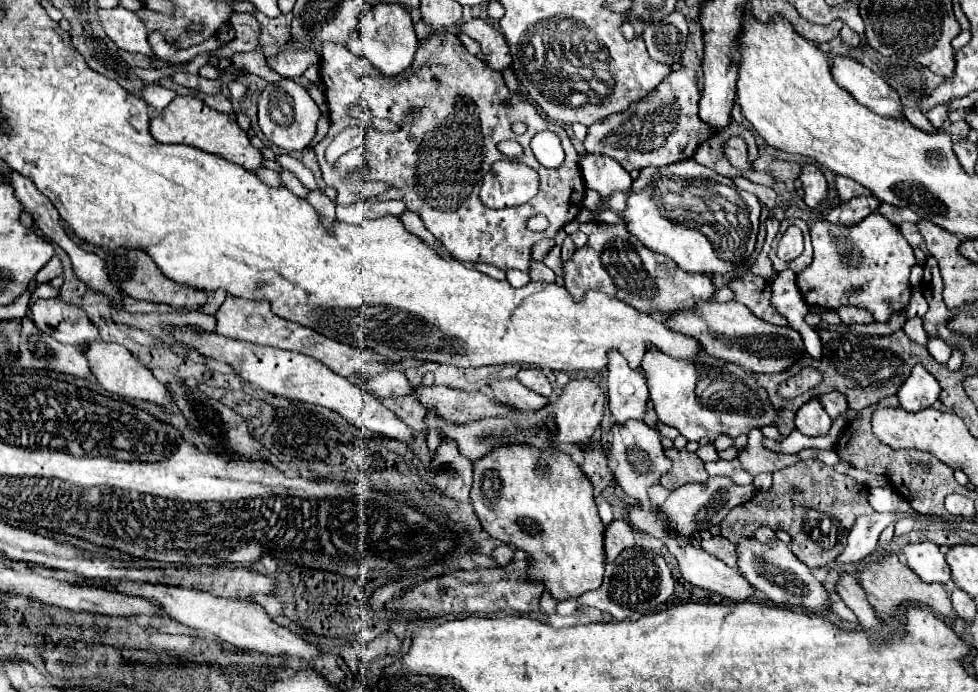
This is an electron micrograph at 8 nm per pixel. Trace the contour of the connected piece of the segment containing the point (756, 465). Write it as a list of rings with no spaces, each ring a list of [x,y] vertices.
[[[753,428],[749,432],[749,442],[747,446],[739,452],[739,462],[741,468],[745,472],[749,472],[751,476],[757,476],[761,472],[777,472],[789,464],[797,464],[799,458],[795,458],[795,454],[783,454],[783,452],[775,452],[763,446],[763,432],[759,428]]]

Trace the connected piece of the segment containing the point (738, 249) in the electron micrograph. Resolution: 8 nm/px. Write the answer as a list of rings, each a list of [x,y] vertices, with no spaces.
[[[689,158],[663,168],[643,168],[639,178],[633,180],[627,210],[621,216],[633,236],[653,252],[669,256],[681,270],[689,274],[729,274],[735,268],[741,268],[747,262],[745,258],[755,250],[759,212],[761,204],[753,194],[739,190],[731,178],[725,178]]]

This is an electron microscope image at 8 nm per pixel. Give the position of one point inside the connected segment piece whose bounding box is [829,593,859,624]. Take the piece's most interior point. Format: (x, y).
(838, 606)

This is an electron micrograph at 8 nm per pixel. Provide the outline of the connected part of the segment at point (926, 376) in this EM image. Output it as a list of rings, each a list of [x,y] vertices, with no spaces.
[[[917,366],[897,390],[899,408],[907,412],[925,410],[939,398],[939,392],[941,392],[939,382],[925,368]]]

